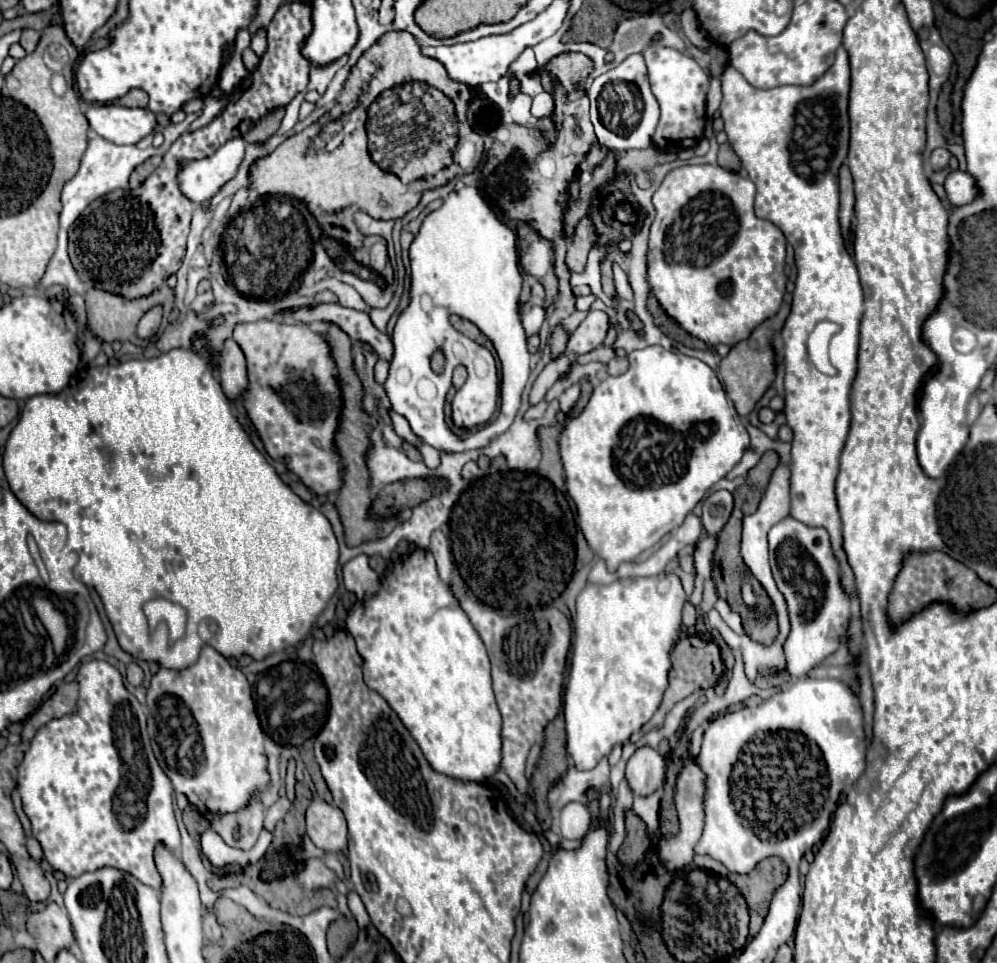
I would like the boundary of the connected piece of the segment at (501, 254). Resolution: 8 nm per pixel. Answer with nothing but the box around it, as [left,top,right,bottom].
[384,186,530,454]

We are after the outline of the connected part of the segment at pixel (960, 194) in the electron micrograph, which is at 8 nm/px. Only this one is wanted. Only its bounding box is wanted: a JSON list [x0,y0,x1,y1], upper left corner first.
[944,172,978,206]

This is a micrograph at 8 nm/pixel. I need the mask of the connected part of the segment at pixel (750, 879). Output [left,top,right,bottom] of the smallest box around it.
[726,856,788,936]

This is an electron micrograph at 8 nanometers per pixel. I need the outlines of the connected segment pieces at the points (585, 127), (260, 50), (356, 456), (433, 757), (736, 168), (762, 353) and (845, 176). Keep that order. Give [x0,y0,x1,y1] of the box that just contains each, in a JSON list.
[[499,52,596,326],[250,30,266,56],[324,324,392,546],[346,548,502,782],[718,142,740,172],[716,296,790,416],[838,164,854,240]]

